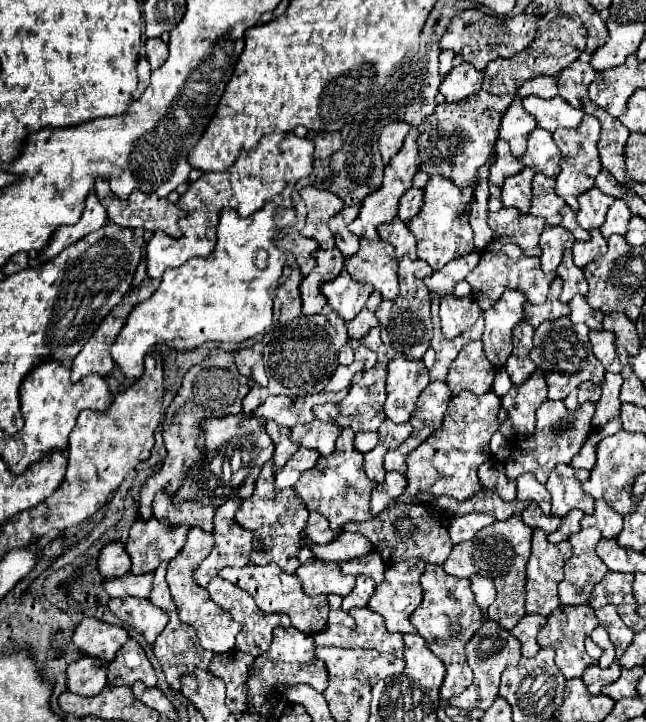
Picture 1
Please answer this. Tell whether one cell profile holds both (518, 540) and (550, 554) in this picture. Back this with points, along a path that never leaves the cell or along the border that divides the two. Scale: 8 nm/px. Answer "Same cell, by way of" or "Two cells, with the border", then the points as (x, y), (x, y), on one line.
Two cells, with the border (527, 614), (525, 608), (525, 598), (527, 593), (527, 564), (531, 555), (531, 540), (533, 530)

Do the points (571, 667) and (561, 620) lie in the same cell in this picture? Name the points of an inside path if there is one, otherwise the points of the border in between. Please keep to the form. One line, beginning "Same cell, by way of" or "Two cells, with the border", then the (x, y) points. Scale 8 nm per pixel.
Same cell, by way of (566, 644)

